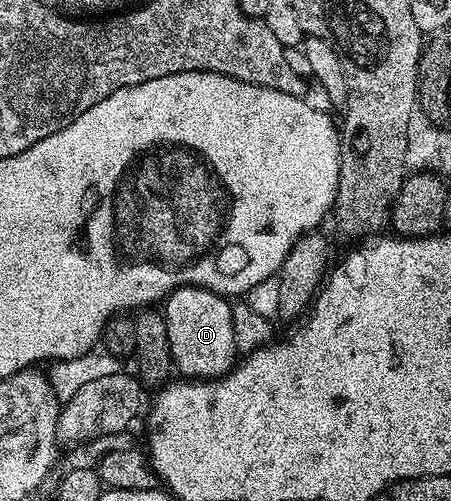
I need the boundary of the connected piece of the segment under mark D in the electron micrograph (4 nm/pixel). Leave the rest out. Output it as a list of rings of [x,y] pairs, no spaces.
[[[179,286],[164,299],[163,313],[169,354],[176,373],[181,373],[178,375],[189,380],[212,380],[233,369],[239,353],[232,327],[232,305],[226,295],[211,292],[205,286]]]

